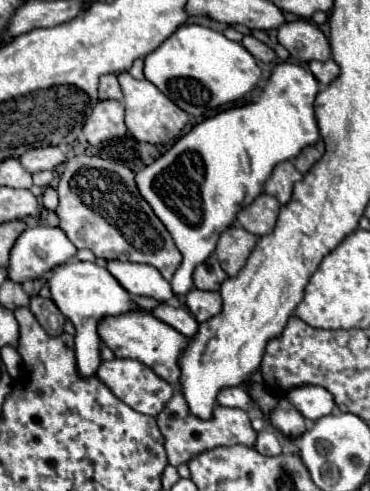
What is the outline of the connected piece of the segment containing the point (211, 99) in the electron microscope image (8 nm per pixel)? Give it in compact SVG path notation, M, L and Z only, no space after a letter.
M200 24L180 26L144 58L144 64L146 80L162 90L178 108L198 120L208 118L218 112L218 108L238 102L246 94L254 92L262 76L256 58L242 44L232 42L224 34Z

